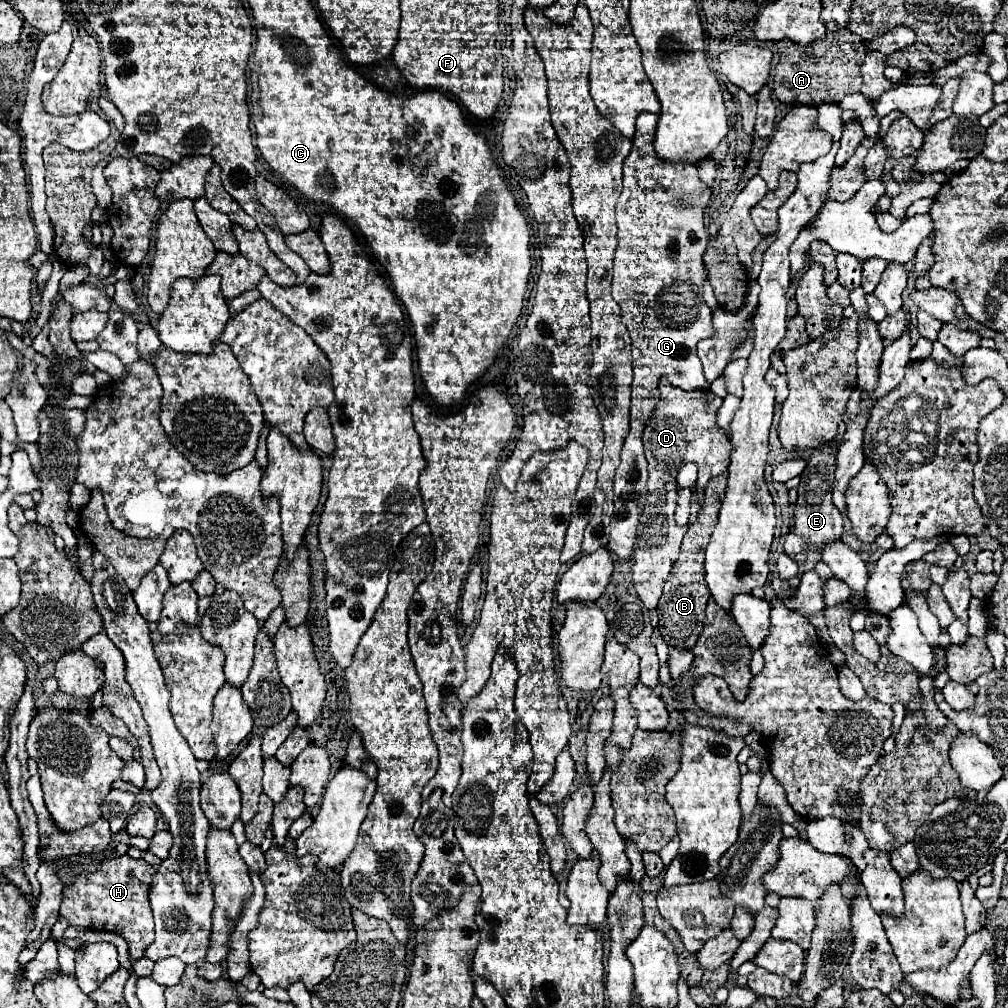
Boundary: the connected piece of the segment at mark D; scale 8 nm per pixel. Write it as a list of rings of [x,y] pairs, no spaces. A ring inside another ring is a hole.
[[[661,378],[659,392],[661,392],[661,400],[657,404],[657,410],[649,418],[643,432],[645,456],[649,462],[647,500],[645,500],[645,508],[641,510],[639,528],[637,528],[639,532],[637,546],[633,548],[633,558],[630,562],[635,590],[641,602],[649,610],[657,606],[663,584],[680,552],[681,540],[690,524],[697,519],[700,500],[704,498],[704,488],[710,479],[722,475],[728,469],[729,450],[731,450],[729,436],[715,424],[715,414],[723,402],[719,396],[715,396],[709,390],[685,392],[681,388],[671,386],[667,378]],[[687,462],[697,464],[699,473],[696,489],[693,490],[689,522],[685,526],[679,526],[673,516],[677,508],[677,492],[679,492],[677,472]]]

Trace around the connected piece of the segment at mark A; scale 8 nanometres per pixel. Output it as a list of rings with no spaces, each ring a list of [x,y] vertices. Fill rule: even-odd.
[[[897,26],[891,32],[877,36],[869,42],[863,42],[861,37],[851,33],[848,29],[826,34],[808,46],[797,46],[795,42],[787,38],[777,42],[779,62],[773,72],[773,92],[781,102],[809,104],[809,106],[819,106],[825,102],[841,102],[847,94],[857,94],[861,88],[859,68],[861,68],[867,48],[877,50],[881,54],[893,54],[915,42],[915,32],[905,26]]]

